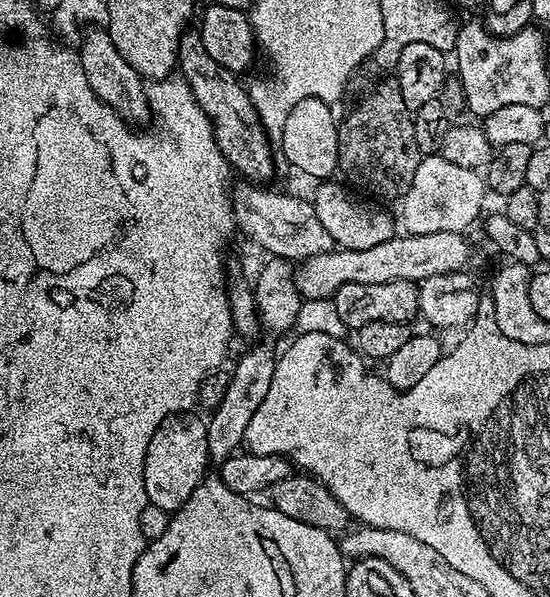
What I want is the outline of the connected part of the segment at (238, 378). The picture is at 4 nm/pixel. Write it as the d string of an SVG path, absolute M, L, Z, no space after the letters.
M256 344L233 366L228 376L226 394L222 394L222 402L218 402L218 406L211 409L206 420L209 461L223 462L241 447L246 426L250 426L250 418L254 418L258 406L262 406L262 398L266 398L266 394L270 391L270 378L274 378L277 359L277 349L272 349L268 344Z

